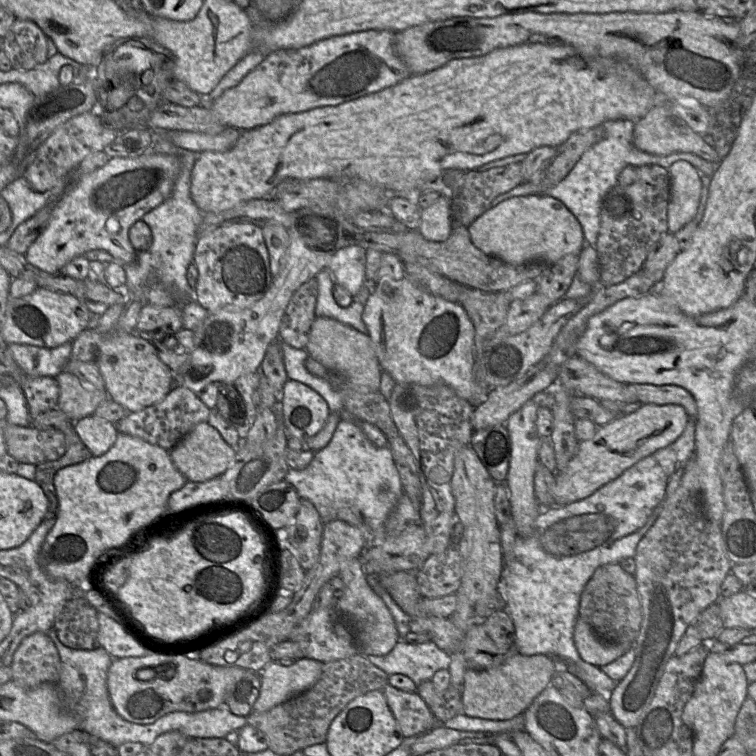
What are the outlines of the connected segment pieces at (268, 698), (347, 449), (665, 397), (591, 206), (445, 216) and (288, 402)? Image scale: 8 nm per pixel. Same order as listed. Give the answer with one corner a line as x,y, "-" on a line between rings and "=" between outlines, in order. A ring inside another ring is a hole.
309,658
290,666
269,662
260,672
260,692
254,712
265,712
309,689
320,677
323,663
=
341,419
328,445
315,452
311,463
305,469
289,469
284,480
294,486
301,499
308,500
313,504
323,524
338,519
338,510
344,506
356,507
362,514
364,523
368,526
369,545
386,540
384,522
404,494
402,481
390,448
375,446
365,436
355,419
=
628,384
629,391
636,395
640,404
682,406
688,416
695,419
697,404
690,392
676,385
=
627,119
611,120
603,123
605,136
596,144
587,149
570,173
555,186
546,191
541,187
529,182
523,182
510,191
497,196
492,202
494,207
500,202
517,196
527,196
533,194
545,194
560,200
570,212
577,218
583,229
586,245
595,244
600,231
600,209
604,195
618,183
618,175
628,165
641,167
643,165
659,165
669,171
671,165
679,160
684,160
693,165
698,171
707,175
709,186
711,177
716,170
716,164
709,162
695,154
677,152
665,156
646,153
637,149
633,144
633,131
636,121
=
440,196
431,206
421,210
418,227
421,235
434,242
447,240
454,227
450,199
=
288,379
282,390
283,418
289,436
306,445
325,425
330,409
311,387

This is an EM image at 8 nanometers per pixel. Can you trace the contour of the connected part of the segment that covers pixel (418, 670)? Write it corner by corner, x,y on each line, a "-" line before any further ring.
399,640
387,655
366,657
387,675
403,674
413,680
416,686
432,680
435,672
448,669
451,663
451,656
430,640
421,644

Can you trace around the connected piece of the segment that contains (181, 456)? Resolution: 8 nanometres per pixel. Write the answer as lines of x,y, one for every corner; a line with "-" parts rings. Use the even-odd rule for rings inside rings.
208,422
197,424
169,451
169,454
174,466
187,482
205,482
221,476
230,467
236,455
235,450

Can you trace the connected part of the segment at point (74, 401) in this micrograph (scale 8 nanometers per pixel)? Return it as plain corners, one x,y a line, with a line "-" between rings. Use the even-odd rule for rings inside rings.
66,370
57,375
56,381
59,386
57,407
72,422
91,416
98,405
109,398
106,389
100,390
85,385

